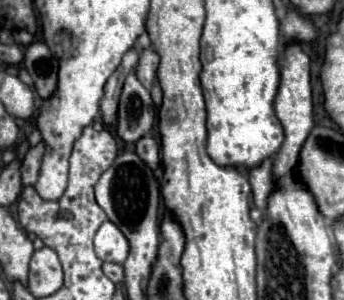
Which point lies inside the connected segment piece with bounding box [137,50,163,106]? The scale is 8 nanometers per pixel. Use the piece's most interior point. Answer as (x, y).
(147, 68)

